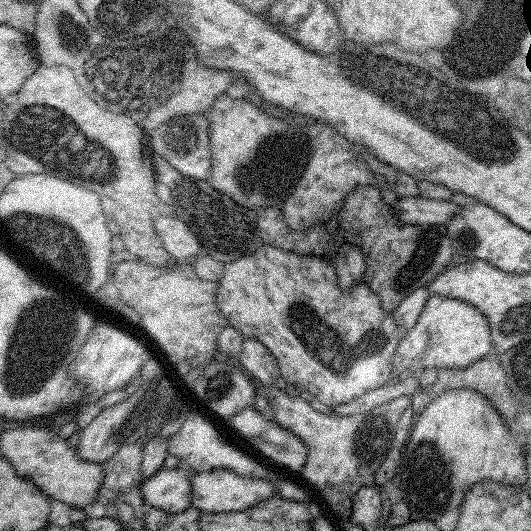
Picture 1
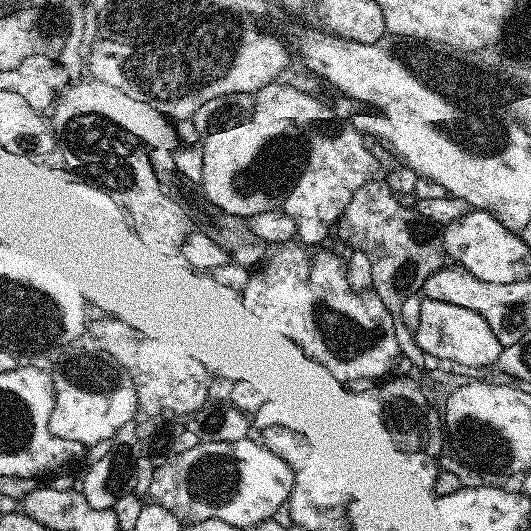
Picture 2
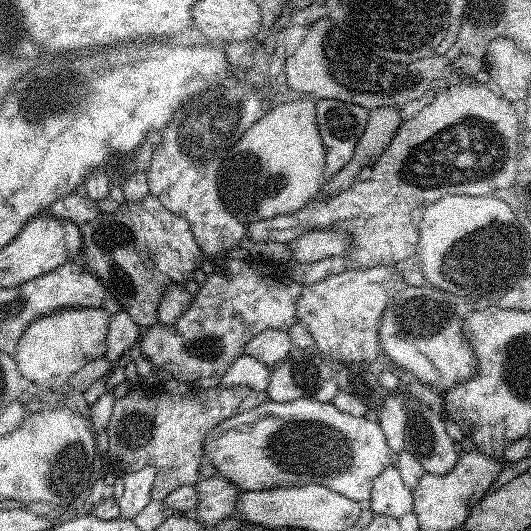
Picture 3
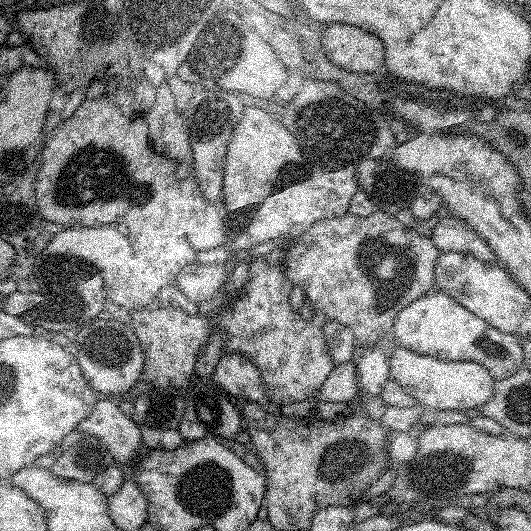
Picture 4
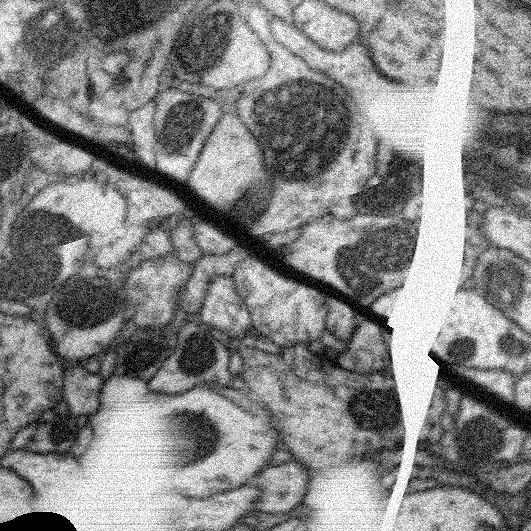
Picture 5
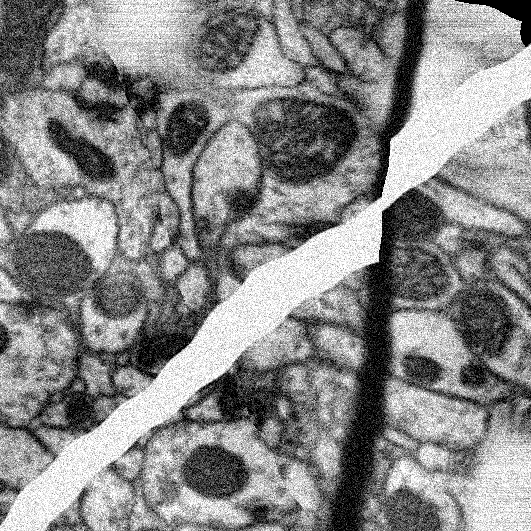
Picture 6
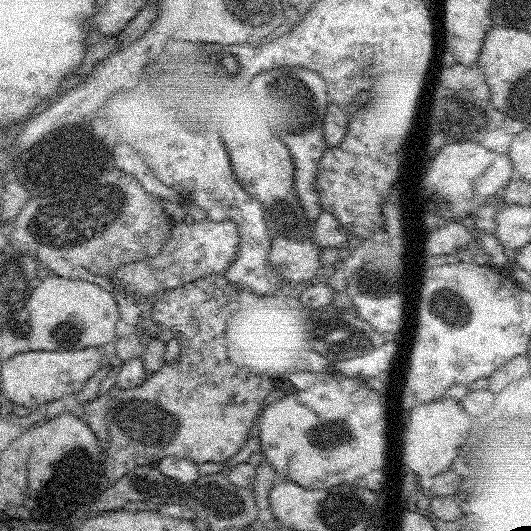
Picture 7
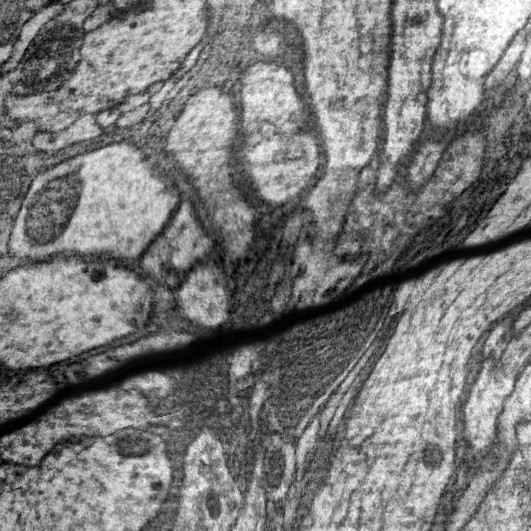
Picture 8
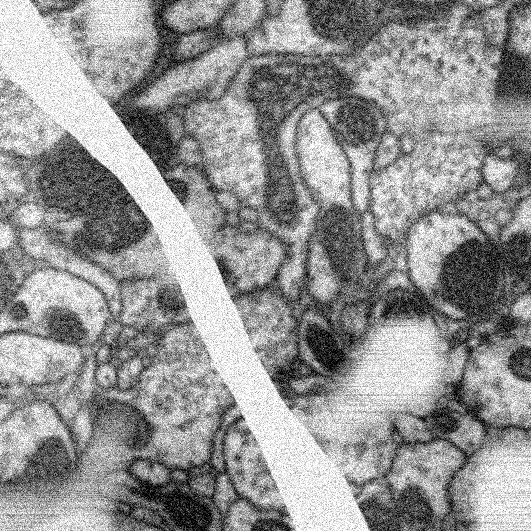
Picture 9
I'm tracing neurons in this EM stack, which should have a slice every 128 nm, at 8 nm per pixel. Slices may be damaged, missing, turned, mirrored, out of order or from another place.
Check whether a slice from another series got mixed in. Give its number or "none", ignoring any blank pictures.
8

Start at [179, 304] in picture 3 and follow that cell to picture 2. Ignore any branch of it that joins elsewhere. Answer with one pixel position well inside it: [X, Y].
[358, 272]

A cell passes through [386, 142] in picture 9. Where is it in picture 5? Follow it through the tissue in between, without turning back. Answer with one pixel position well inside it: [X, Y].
[139, 121]

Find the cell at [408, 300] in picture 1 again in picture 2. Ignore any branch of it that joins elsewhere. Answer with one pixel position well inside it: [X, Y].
[410, 308]

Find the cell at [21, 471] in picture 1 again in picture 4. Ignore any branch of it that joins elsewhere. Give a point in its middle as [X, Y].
[73, 510]

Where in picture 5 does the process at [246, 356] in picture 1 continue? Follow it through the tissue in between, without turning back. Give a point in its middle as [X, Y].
[222, 309]

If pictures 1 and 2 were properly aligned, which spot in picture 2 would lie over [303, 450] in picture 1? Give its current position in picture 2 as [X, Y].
[289, 472]

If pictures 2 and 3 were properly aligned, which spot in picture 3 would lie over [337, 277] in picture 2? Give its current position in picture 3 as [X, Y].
[202, 291]

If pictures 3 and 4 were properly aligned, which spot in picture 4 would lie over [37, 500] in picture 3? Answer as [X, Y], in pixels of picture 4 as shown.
[481, 492]

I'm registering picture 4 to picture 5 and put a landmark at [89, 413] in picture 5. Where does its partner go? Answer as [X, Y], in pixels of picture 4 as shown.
[118, 450]

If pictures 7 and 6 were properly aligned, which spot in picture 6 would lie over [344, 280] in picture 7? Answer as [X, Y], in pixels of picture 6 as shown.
[153, 293]

